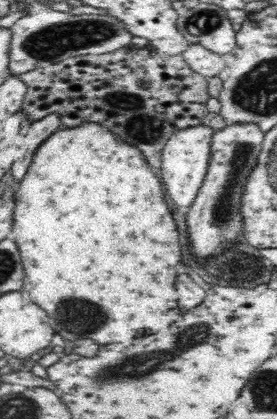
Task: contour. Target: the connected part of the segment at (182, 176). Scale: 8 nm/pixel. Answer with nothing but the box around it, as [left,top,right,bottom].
[161,124,214,207]

